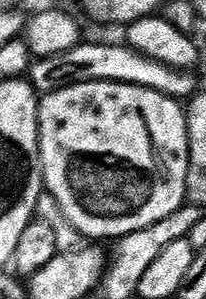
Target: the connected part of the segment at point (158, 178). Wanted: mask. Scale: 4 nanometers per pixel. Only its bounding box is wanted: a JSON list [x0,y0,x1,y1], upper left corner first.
[37,82,189,218]

